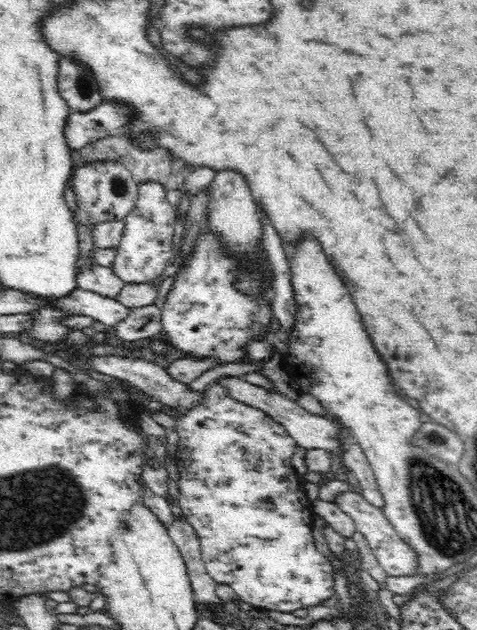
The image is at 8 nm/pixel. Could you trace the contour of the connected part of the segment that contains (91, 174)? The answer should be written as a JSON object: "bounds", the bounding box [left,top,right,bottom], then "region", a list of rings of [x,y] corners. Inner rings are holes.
{"bounds":[70,161,139,227],"region":[[[91,161],[78,167],[72,176],[70,186],[74,188],[77,210],[74,221],[79,227],[95,226],[103,221],[125,220],[125,217],[135,209],[139,183],[129,170],[117,161]]]}

